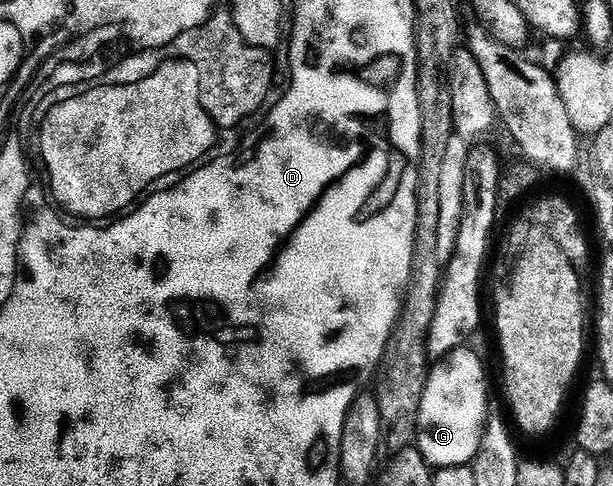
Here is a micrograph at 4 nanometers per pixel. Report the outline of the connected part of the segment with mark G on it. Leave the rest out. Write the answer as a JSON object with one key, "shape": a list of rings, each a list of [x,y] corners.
{"shape":[[[465,345],[439,360],[427,374],[416,442],[430,467],[437,469],[471,464],[479,449],[489,409],[486,371],[476,352]]]}

